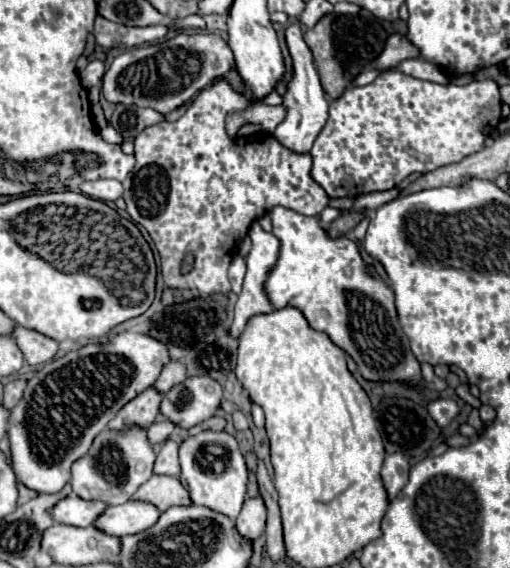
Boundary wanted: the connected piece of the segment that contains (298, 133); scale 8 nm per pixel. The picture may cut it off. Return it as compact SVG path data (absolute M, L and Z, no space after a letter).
M289 25L285 31L285 39L287 39L287 47L289 47L289 53L293 59L293 77L283 95L283 105L287 107L287 117L275 129L273 137L297 153L309 153L313 141L317 139L319 131L325 127L325 121L329 117L329 97L327 97L327 93L319 81L319 75L313 67L313 55L301 41L301 29L297 25Z

